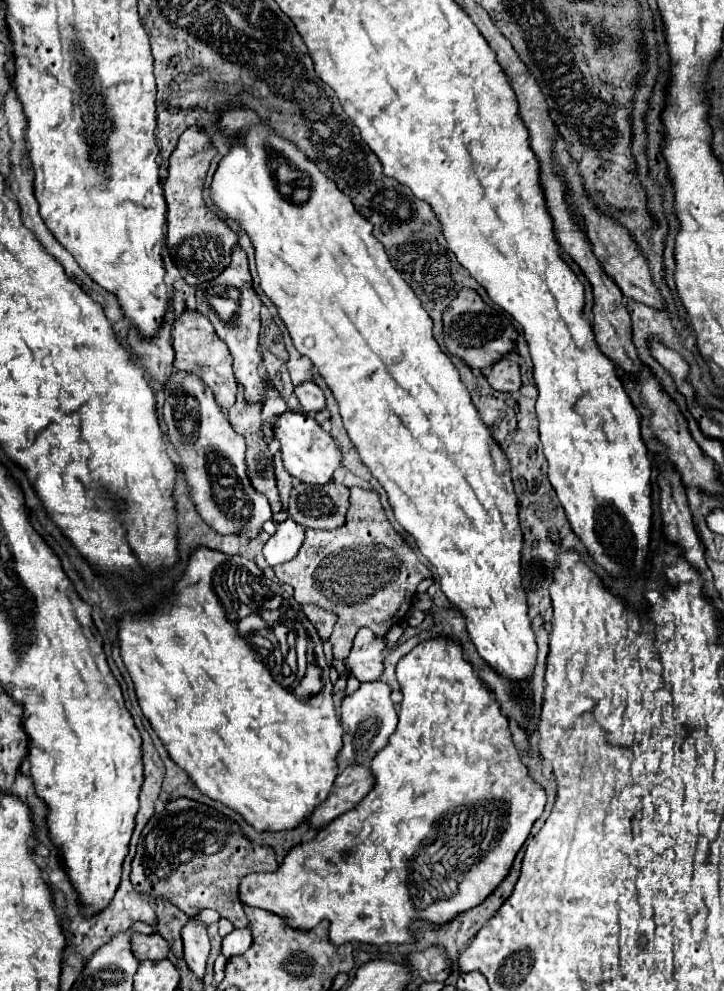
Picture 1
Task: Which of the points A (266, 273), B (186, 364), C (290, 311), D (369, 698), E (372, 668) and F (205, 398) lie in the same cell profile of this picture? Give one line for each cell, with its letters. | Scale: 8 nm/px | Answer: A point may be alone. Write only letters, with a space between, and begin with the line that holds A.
A C
B
D
E
F

